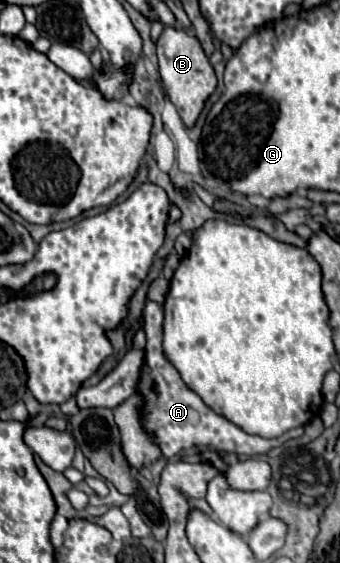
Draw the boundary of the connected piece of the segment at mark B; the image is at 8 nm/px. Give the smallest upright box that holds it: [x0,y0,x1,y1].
[157,27,217,127]

